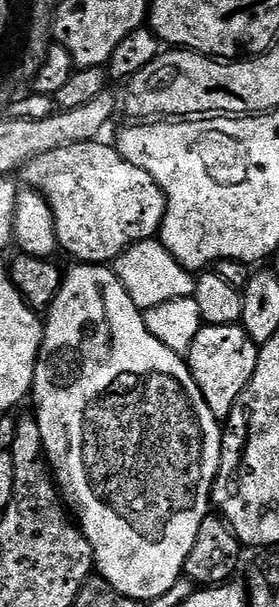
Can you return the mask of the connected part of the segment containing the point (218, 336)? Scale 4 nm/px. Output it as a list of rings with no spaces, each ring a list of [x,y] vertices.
[[[241,324],[204,325],[198,335],[194,335],[194,343],[190,343],[186,354],[188,370],[192,373],[200,400],[213,417],[227,419],[232,416],[232,408],[250,383],[259,358],[259,348],[252,342],[250,335],[246,335]]]

